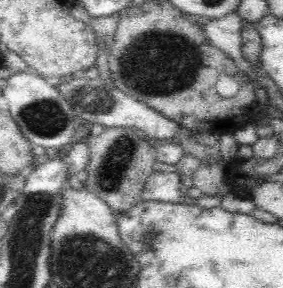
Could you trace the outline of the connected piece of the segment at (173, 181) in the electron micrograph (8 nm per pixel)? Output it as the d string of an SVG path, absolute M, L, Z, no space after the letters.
M153 171L146 178L142 198L146 201L194 205L196 200L190 197L189 188L182 184L180 176L174 171L172 173Z

